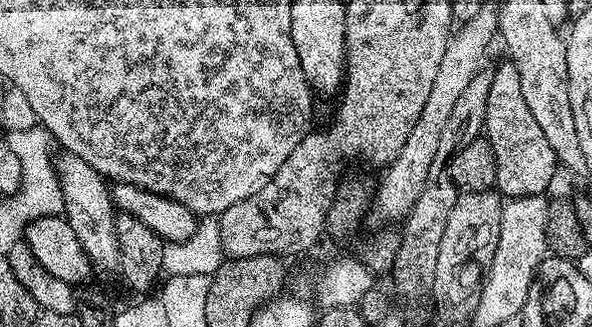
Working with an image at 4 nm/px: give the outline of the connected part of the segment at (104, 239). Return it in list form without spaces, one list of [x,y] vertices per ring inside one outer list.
[[[68,151],[59,153],[53,159],[53,166],[62,188],[63,215],[74,229],[83,250],[87,252],[88,258],[99,271],[100,269],[117,271],[120,266],[120,245],[115,231],[116,206],[104,176],[77,154]]]

